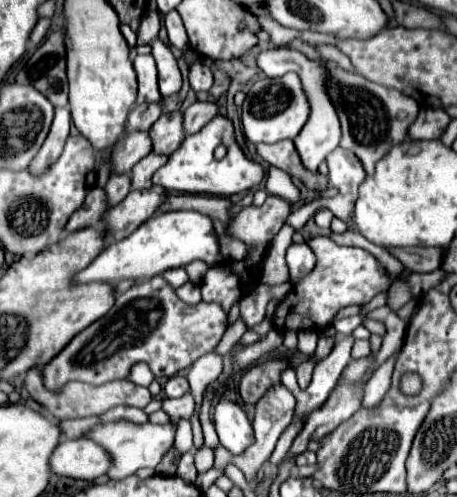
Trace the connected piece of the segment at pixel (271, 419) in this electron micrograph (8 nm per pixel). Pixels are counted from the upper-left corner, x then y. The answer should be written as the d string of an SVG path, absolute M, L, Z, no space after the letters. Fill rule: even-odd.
M274 385L266 391L266 395L256 403L256 415L254 415L254 435L256 435L256 443L250 445L242 455L233 457L233 455L226 450L221 444L214 450L214 466L216 469L224 469L229 463L234 463L236 467L240 467L246 475L246 481L250 481L256 471L260 469L260 465L272 455L276 441L280 439L282 431L286 431L286 427L292 423L294 419L294 411L296 411L296 397L290 395L290 389L286 389L284 385Z

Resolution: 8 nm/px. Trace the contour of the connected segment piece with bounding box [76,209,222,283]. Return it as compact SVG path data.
M190 209L166 211L152 215L130 237L110 243L106 251L102 251L84 271L76 275L76 281L78 283L90 283L90 281L116 283L122 279L144 281L154 275L162 275L168 269L186 267L196 259L204 261L208 267L218 267L222 263L212 219L200 211L190 211Z

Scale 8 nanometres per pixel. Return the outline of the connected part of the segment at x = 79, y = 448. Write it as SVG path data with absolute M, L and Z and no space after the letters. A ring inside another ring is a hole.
M66 439L56 447L50 459L52 473L86 481L94 481L96 477L106 475L110 465L112 465L110 453L106 453L106 449L94 443L92 439L90 441Z

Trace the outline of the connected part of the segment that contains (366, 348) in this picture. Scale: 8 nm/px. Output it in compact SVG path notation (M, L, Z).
M356 339L354 345L352 345L352 359L362 359L366 355L370 355L370 341L362 341L362 339Z

